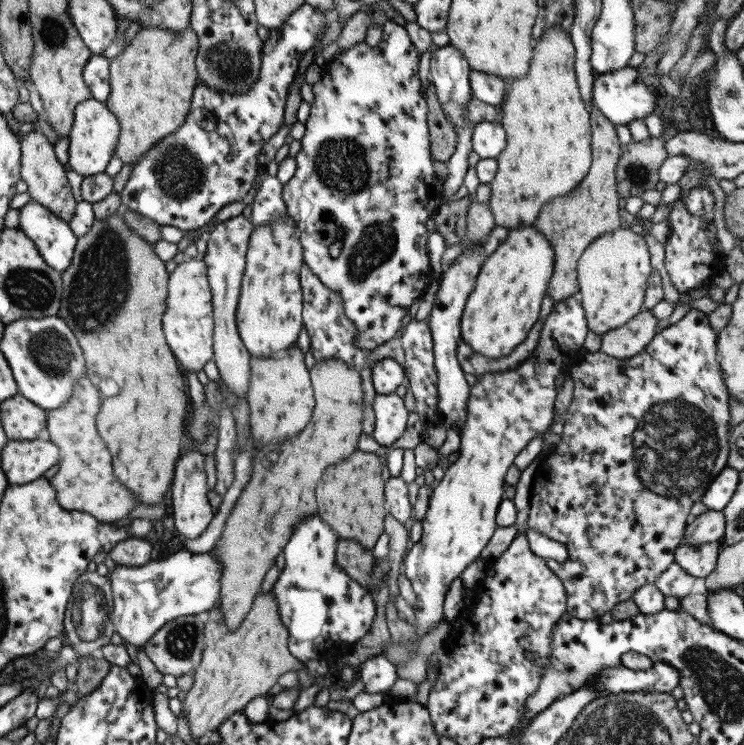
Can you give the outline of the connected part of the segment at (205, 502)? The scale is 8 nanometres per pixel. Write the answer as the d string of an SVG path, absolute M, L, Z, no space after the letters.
M189 451L188 455L180 456L175 465L173 482L170 488L172 497L171 516L174 518L179 534L190 538L190 540L198 538L206 530L215 514L215 512L212 512L215 506L208 500L209 491L206 489L206 456L208 454L199 453L198 451Z

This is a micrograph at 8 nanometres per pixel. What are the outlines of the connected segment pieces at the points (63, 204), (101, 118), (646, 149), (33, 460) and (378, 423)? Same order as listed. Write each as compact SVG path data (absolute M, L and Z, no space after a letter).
M37 129L26 134L21 144L21 179L27 184L31 200L39 202L58 218L70 222L74 218L77 203L66 177L66 168L56 158L54 144Z
M90 98L76 105L75 117L69 138L68 166L83 177L94 176L106 170L115 154L120 134L120 124L107 103Z
M651 136L639 142L633 141L630 144L621 145L621 149L622 154L615 170L617 191L620 196L627 199L630 196L641 196L646 190L654 190L656 184L660 182L660 165L669 157L665 141Z
M41 439L8 440L1 456L2 470L13 485L32 482L60 462L58 447Z
M396 393L380 394L374 396L372 408L376 419L372 436L380 446L392 448L406 428L409 412L404 400Z

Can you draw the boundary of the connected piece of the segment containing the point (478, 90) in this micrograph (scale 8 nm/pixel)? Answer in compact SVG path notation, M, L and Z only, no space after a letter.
M471 69L469 79L471 94L478 100L496 106L505 99L508 81L502 77Z

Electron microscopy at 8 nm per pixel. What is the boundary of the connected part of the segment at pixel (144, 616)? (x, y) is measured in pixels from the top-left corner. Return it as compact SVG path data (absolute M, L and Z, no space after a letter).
M182 549L161 561L150 561L140 567L116 565L109 574L110 586L113 592L113 608L109 614L115 632L118 632L126 644L144 647L149 638L167 622L178 616L198 615L210 611L217 605L221 591L221 574L223 564L211 551L193 553Z

